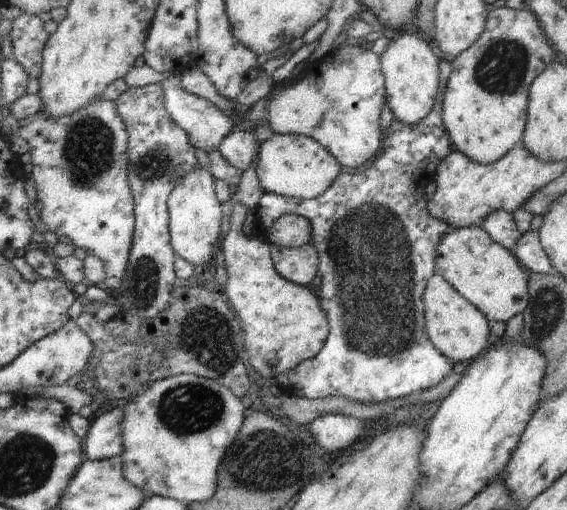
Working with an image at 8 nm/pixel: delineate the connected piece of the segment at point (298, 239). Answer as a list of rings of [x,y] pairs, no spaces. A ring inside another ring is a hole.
[[[286,215],[277,218],[267,236],[272,245],[280,248],[300,248],[312,242],[313,227],[304,216]]]

